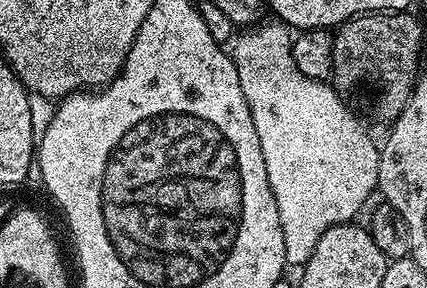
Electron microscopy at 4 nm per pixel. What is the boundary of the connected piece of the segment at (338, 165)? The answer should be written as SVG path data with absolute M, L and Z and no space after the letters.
M261 21L252 29L242 30L232 44L231 54L239 73L243 97L247 97L247 105L251 109L251 121L255 121L255 133L259 133L259 149L263 149L263 161L267 165L267 181L271 185L275 205L279 205L285 261L301 269L311 253L315 253L319 237L340 223L356 220L361 206L375 195L381 152L378 144L373 144L372 137L361 128L360 121L345 108L342 92L324 79L303 77L303 73L299 73L295 66L290 28L280 21L272 22Z

